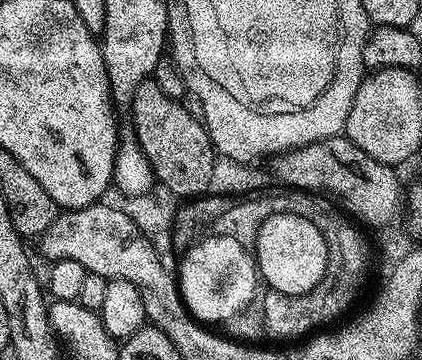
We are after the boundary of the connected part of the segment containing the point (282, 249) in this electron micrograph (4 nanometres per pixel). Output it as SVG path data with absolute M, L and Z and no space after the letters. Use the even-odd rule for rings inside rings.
M277 213L266 219L255 238L253 254L262 282L267 282L270 290L287 295L309 293L325 277L328 268L326 239L304 215Z

